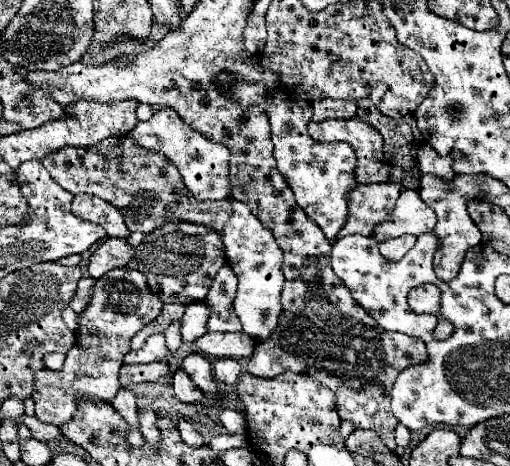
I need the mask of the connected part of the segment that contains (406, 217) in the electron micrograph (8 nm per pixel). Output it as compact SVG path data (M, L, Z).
M404 190L400 194L400 200L396 202L396 208L392 210L392 216L376 224L376 228L372 230L372 238L380 244L404 234L420 236L424 232L432 232L434 226L436 226L434 210L422 202L418 192Z

